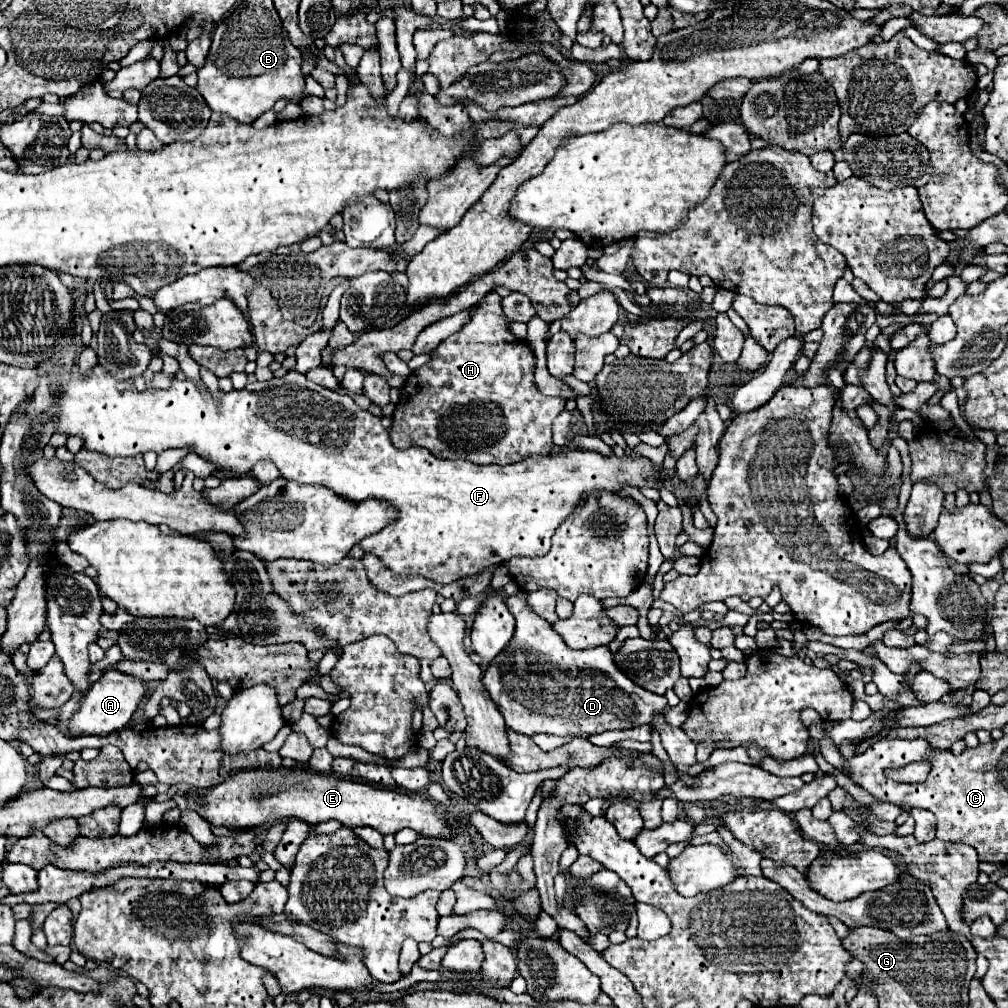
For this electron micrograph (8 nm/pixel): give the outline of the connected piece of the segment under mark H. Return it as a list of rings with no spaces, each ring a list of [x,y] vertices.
[[[489,292],[471,308],[469,322],[459,332],[445,338],[431,352],[431,360],[427,364],[413,370],[401,388],[401,398],[391,418],[393,422],[387,428],[395,448],[421,446],[437,458],[457,458],[477,464],[513,464],[531,454],[551,454],[551,422],[563,412],[565,400],[547,398],[535,388],[533,370],[537,358],[525,340],[523,344],[509,342],[521,338],[517,338],[507,324],[509,320],[501,308],[501,296],[497,292]]]

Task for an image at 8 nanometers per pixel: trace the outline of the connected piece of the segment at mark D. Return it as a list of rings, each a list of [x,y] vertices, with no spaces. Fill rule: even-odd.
[[[517,592],[513,596],[507,598],[507,606],[511,610],[511,614],[517,620],[515,626],[515,634],[511,638],[511,642],[507,644],[507,648],[495,656],[495,660],[487,666],[485,674],[483,674],[483,684],[487,688],[487,692],[491,694],[493,702],[497,702],[497,696],[501,698],[501,704],[497,704],[499,712],[505,718],[505,726],[525,734],[525,736],[533,736],[533,734],[555,734],[555,736],[573,736],[573,734],[599,734],[605,730],[625,730],[625,728],[633,728],[639,724],[649,724],[651,718],[657,712],[665,712],[667,708],[667,700],[665,696],[657,696],[641,686],[637,686],[633,680],[629,680],[615,664],[613,654],[609,652],[607,646],[601,648],[591,648],[591,650],[573,650],[569,648],[565,642],[561,646],[561,642],[557,638],[561,638],[547,620],[543,620],[541,616],[537,616],[529,606],[527,606],[527,592]],[[545,660],[551,660],[553,666],[557,666],[559,670],[569,670],[569,668],[579,668],[579,688],[559,688],[559,672],[553,670],[551,664],[547,664]]]

